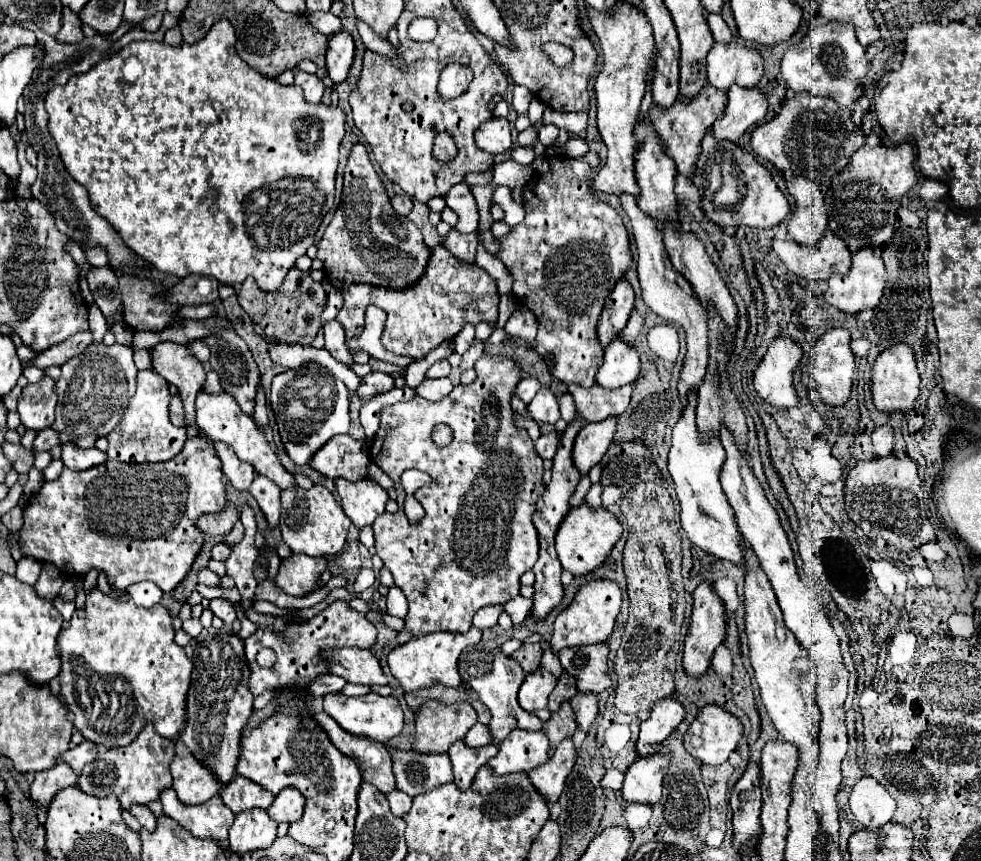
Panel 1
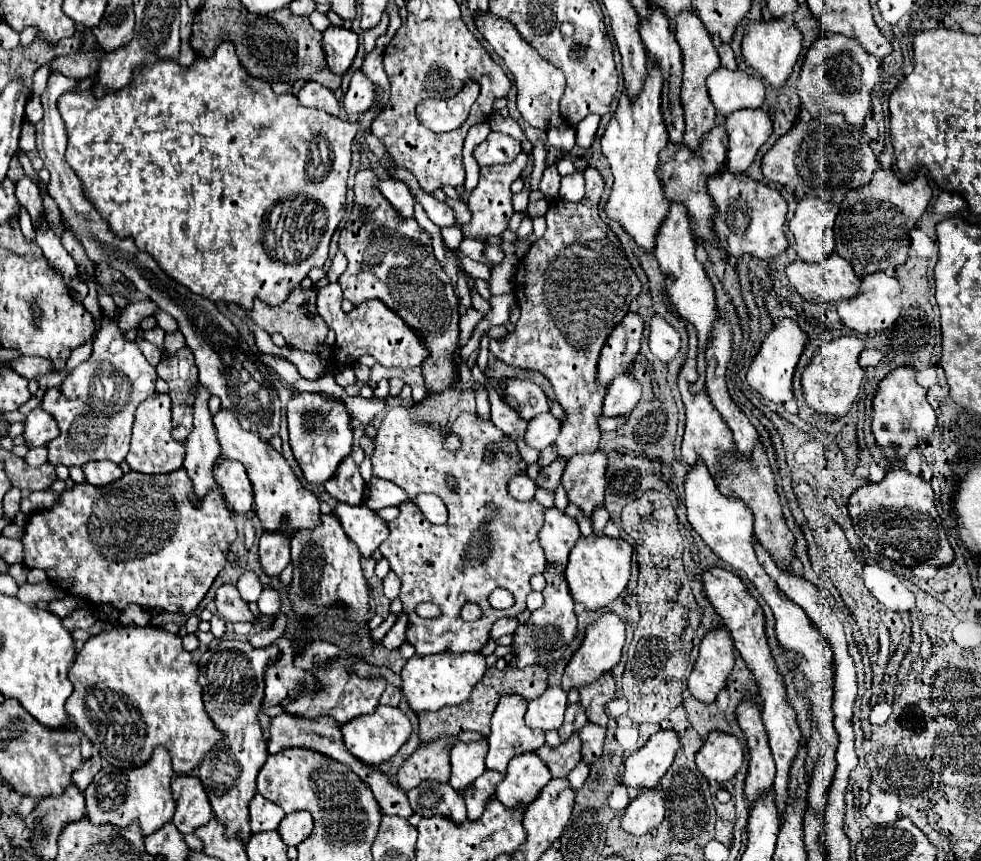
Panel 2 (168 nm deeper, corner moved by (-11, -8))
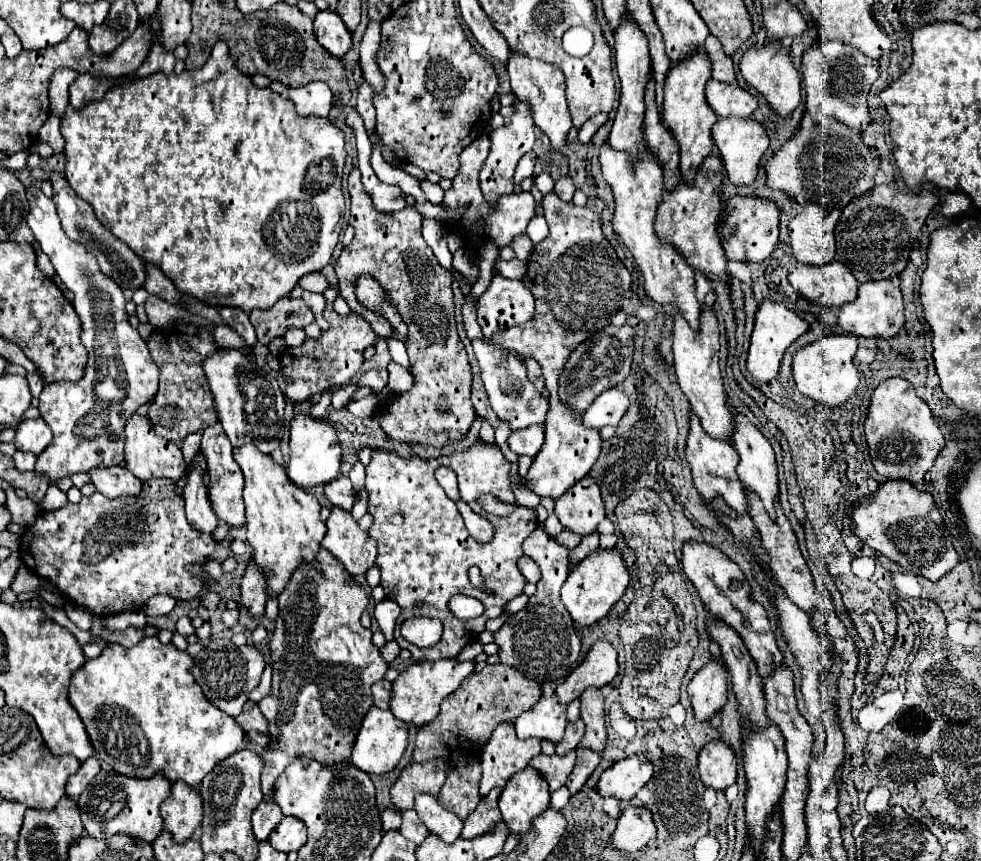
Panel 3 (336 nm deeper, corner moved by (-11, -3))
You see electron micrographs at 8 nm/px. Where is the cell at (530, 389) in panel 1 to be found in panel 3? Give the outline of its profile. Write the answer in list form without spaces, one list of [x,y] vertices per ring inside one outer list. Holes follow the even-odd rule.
[[[473,340],[471,344],[473,344],[475,356],[477,356],[479,366],[481,366],[481,378],[483,378],[485,390],[489,394],[491,408],[495,410],[499,420],[507,420],[513,430],[521,430],[521,428],[527,428],[531,424],[543,424],[545,414],[549,410],[549,404],[541,396],[541,392],[529,382],[525,364],[519,358],[515,358],[513,354],[509,354],[507,350],[493,346],[491,342]]]

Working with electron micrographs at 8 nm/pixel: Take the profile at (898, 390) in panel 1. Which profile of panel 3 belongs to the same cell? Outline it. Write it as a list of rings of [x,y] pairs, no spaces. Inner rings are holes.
[[[889,378],[875,388],[865,420],[865,438],[871,462],[881,476],[905,478],[913,484],[923,482],[925,472],[931,470],[937,454],[945,446],[931,408],[915,394],[911,382],[903,378]]]

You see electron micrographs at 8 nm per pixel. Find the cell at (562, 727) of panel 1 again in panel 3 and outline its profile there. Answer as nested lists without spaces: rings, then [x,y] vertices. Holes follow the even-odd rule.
[[[571,750],[565,756],[559,756],[559,754],[551,754],[551,756],[539,754],[539,756],[535,756],[531,760],[531,764],[533,764],[533,768],[537,768],[545,776],[545,780],[549,782],[549,790],[553,792],[553,790],[561,788],[567,782],[569,774],[573,772],[575,750]]]

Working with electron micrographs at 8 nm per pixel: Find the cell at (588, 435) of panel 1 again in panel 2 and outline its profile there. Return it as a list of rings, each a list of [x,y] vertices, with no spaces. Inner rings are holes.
[[[595,451],[591,455],[573,455],[567,465],[569,467],[565,467],[561,479],[567,499],[587,517],[591,517],[591,513],[603,505],[607,457],[603,451]]]

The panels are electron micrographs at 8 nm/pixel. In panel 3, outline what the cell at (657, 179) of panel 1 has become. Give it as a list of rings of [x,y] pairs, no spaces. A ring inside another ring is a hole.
[[[711,306],[701,308],[701,322],[699,330],[691,328],[683,314],[675,314],[675,326],[673,326],[673,370],[675,378],[683,390],[683,394],[689,398],[691,410],[701,418],[701,426],[707,434],[715,438],[731,438],[733,432],[733,418],[727,406],[727,396],[723,390],[723,382],[719,376],[719,324],[715,310]]]

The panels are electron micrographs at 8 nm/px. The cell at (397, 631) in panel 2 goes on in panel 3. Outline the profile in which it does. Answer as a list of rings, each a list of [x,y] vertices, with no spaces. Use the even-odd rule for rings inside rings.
[[[391,640],[391,642],[385,642],[385,646],[381,648],[381,656],[385,658],[385,662],[393,662],[397,656],[399,656],[399,644],[395,642],[395,640]]]

